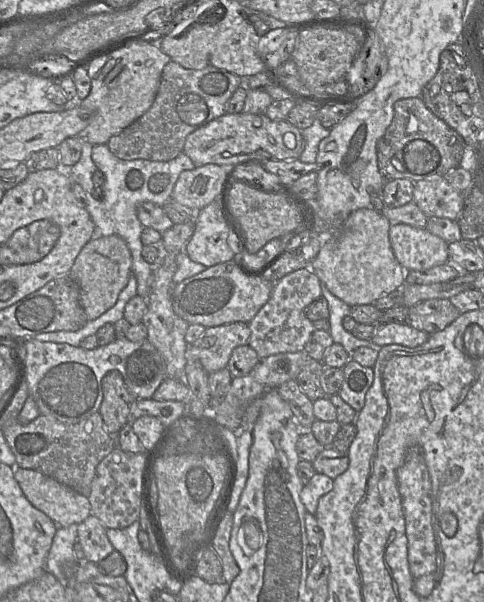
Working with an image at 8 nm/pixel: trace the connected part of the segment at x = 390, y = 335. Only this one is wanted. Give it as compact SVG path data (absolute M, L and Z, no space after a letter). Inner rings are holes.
M385 323L378 325L378 329L371 341L378 349L391 344L414 348L424 344L429 337L430 334L415 329L408 323Z

